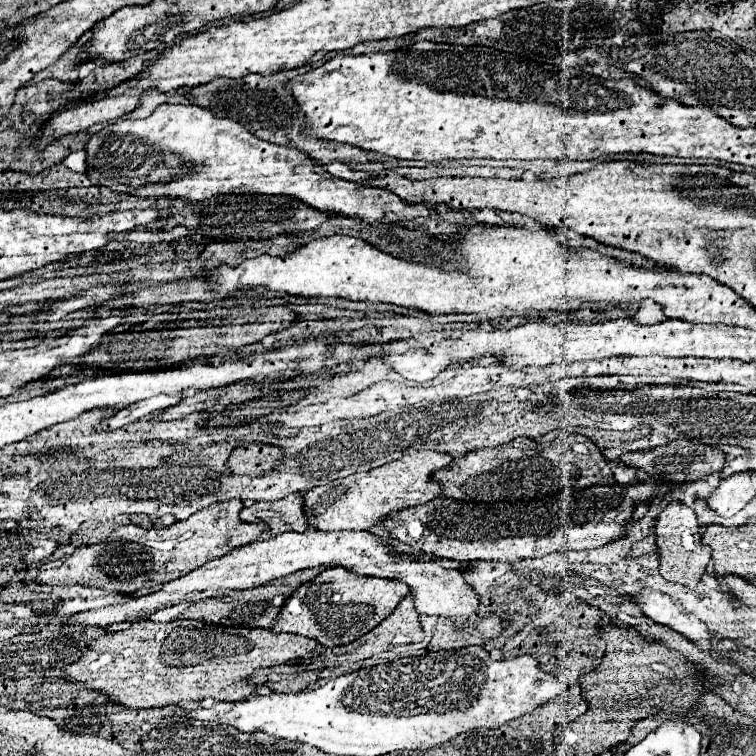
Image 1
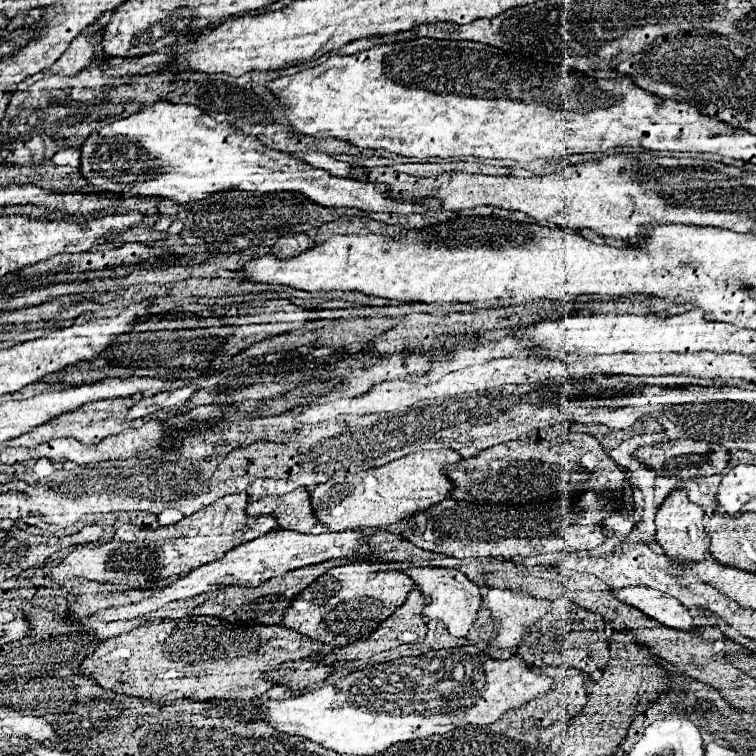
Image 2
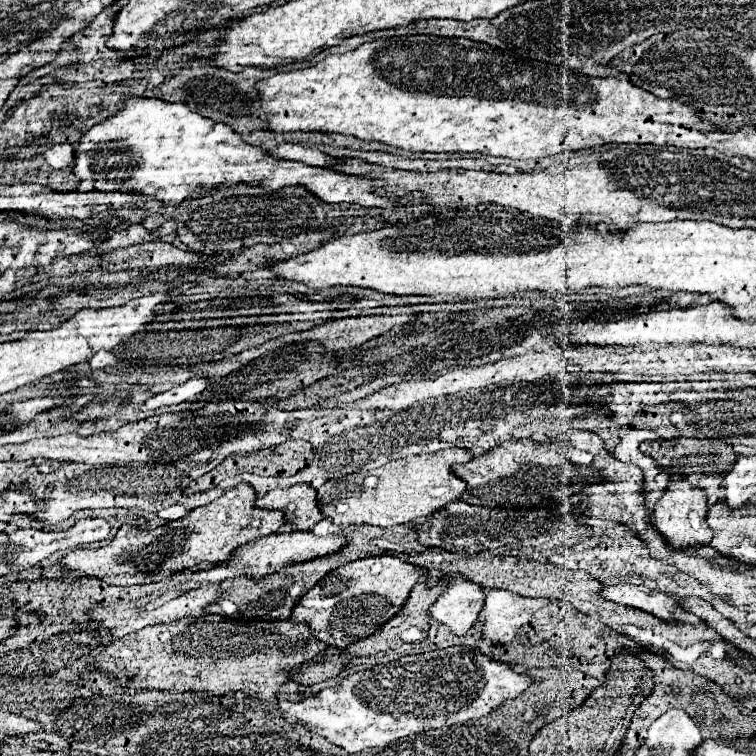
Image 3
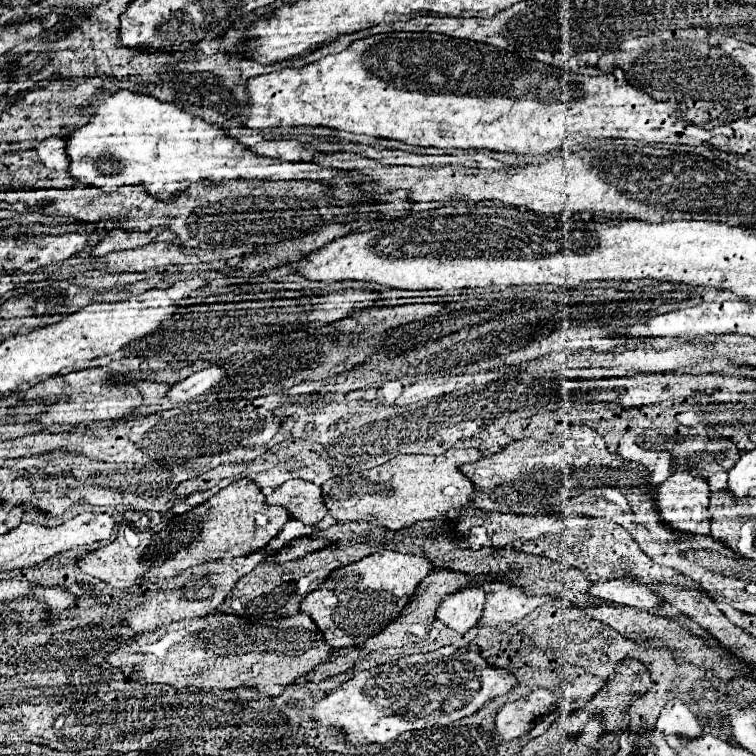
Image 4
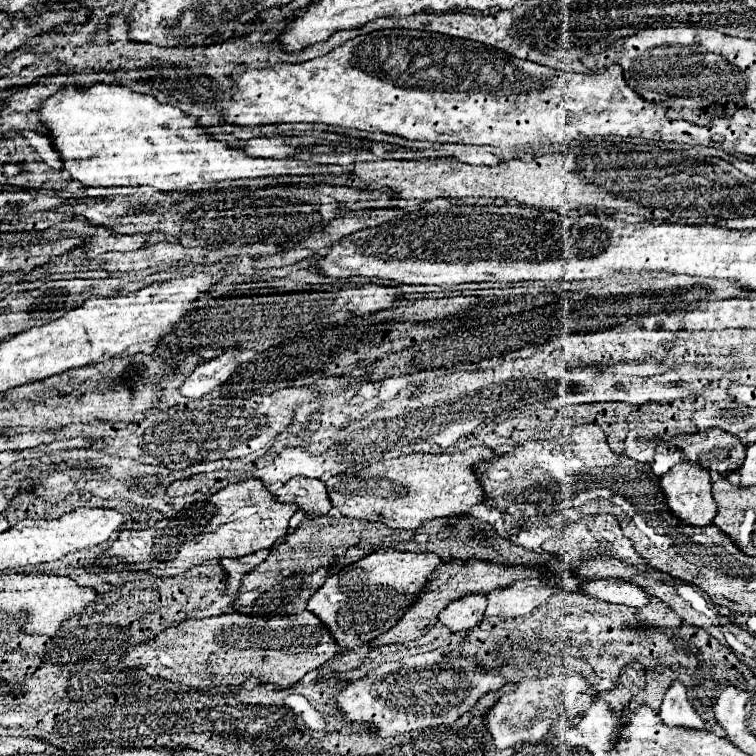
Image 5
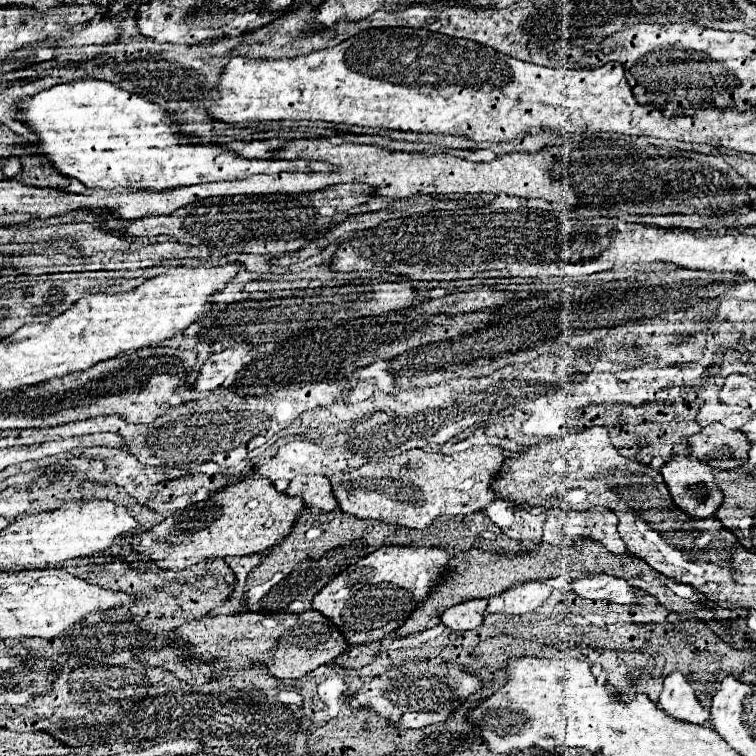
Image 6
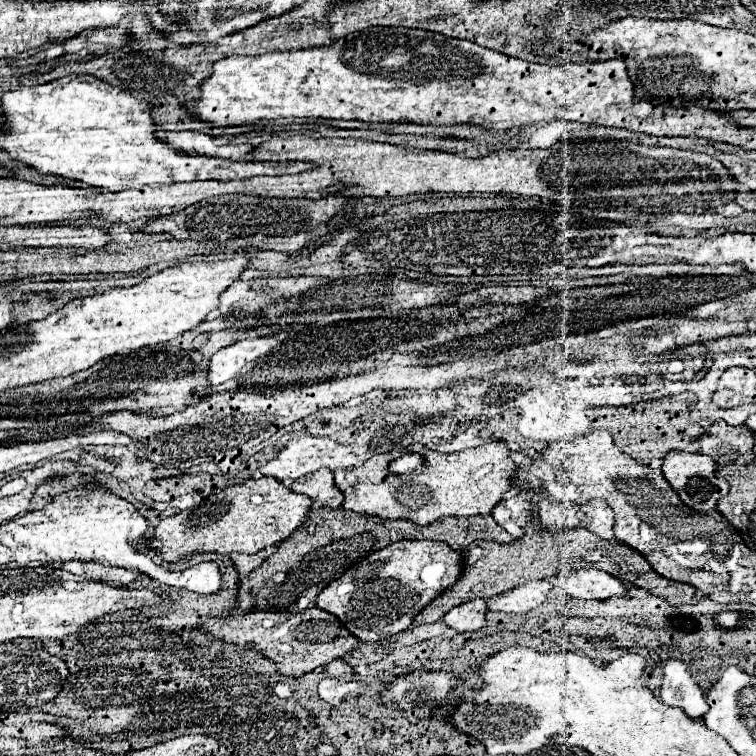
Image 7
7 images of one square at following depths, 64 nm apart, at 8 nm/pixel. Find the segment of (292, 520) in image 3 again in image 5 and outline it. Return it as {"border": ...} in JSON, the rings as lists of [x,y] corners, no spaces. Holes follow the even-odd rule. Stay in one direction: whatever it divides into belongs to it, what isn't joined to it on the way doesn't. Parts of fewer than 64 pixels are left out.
{"border":[[[296,476],[288,480],[280,490],[276,490],[274,496],[278,498],[278,502],[296,504],[298,510],[306,512],[308,516],[324,516],[332,508],[324,482],[316,478]]]}

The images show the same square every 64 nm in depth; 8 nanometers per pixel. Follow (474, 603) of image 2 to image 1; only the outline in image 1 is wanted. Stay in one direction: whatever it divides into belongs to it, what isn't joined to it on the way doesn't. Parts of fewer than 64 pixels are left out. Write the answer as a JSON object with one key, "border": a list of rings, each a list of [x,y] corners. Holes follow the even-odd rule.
{"border":[[[340,530],[340,532],[286,532],[268,540],[258,540],[248,546],[238,548],[236,552],[230,552],[222,558],[210,560],[198,570],[192,570],[190,574],[164,584],[160,590],[132,598],[124,604],[104,606],[96,610],[78,612],[70,618],[66,618],[64,624],[68,626],[100,626],[106,628],[116,622],[134,622],[142,618],[150,618],[150,614],[176,606],[182,602],[200,602],[206,598],[222,598],[226,596],[226,590],[250,590],[256,586],[262,586],[270,580],[288,576],[298,570],[306,568],[346,568],[360,576],[378,576],[378,578],[394,578],[404,580],[414,596],[414,606],[420,614],[430,616],[446,616],[456,622],[456,626],[466,624],[468,616],[476,612],[478,608],[478,594],[464,582],[462,572],[448,570],[444,566],[438,566],[436,560],[414,560],[410,556],[398,554],[388,546],[388,540],[382,540],[380,536],[374,536],[372,532],[352,532],[352,530]]]}

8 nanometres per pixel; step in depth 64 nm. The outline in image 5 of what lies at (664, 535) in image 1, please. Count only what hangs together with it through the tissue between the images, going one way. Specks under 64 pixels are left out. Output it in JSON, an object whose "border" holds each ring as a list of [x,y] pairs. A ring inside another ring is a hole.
{"border":[[[680,462],[676,464],[666,476],[660,478],[660,488],[666,496],[666,506],[668,510],[682,520],[682,524],[696,526],[696,528],[706,528],[714,516],[716,516],[716,502],[712,498],[712,484],[710,484],[710,472],[700,468],[698,464],[690,462]]]}

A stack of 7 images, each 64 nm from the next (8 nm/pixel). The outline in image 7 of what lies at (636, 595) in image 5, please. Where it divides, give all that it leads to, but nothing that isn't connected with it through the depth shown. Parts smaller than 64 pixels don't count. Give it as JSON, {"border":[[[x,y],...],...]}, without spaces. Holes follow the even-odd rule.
{"border":[[[576,570],[566,576],[566,590],[574,598],[606,600],[612,596],[626,596],[626,586],[602,570]]]}

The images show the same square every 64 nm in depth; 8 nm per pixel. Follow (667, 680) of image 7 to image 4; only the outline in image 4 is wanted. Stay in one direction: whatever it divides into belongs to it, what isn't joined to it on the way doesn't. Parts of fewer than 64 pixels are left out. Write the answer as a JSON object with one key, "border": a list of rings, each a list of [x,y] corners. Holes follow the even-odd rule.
{"border":[[[670,700],[664,710],[660,712],[654,732],[658,734],[676,734],[682,738],[694,738],[702,734],[702,726],[694,718],[694,714],[688,710],[688,706],[682,700]]]}

